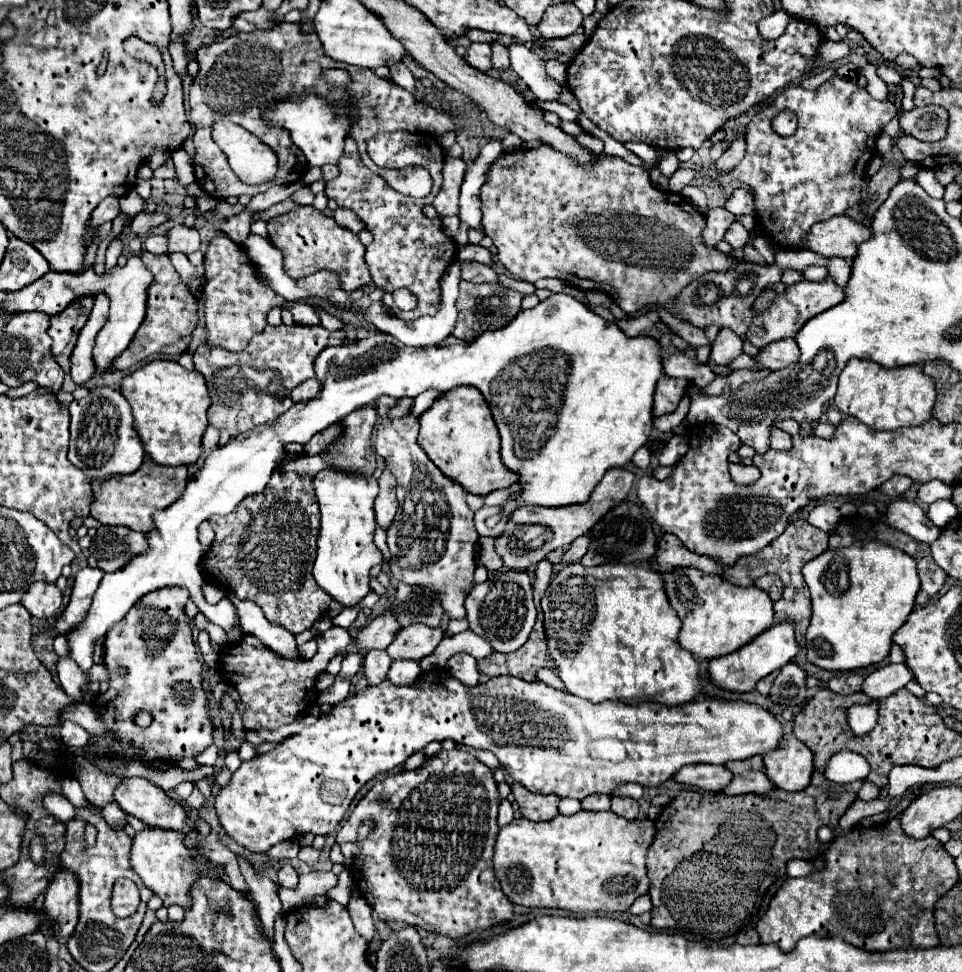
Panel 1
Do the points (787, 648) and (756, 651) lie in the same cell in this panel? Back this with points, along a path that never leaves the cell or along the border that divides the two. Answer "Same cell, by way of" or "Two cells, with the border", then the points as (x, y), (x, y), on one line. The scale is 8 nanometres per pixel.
Same cell, by way of (772, 646)

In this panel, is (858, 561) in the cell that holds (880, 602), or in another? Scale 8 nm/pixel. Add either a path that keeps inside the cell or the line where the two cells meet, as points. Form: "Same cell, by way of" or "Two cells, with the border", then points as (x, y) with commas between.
Same cell, by way of (864, 573)

